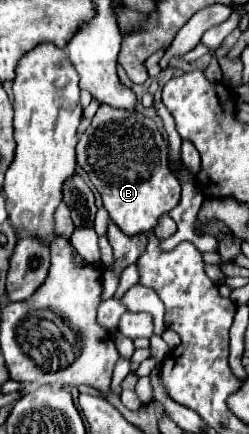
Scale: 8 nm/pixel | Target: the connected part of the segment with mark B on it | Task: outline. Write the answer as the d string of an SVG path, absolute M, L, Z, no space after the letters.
M101 105L77 143L77 163L87 171L91 183L103 197L111 221L125 235L149 233L159 217L179 205L181 187L173 177L167 159L167 141L153 119L137 111L111 109Z

